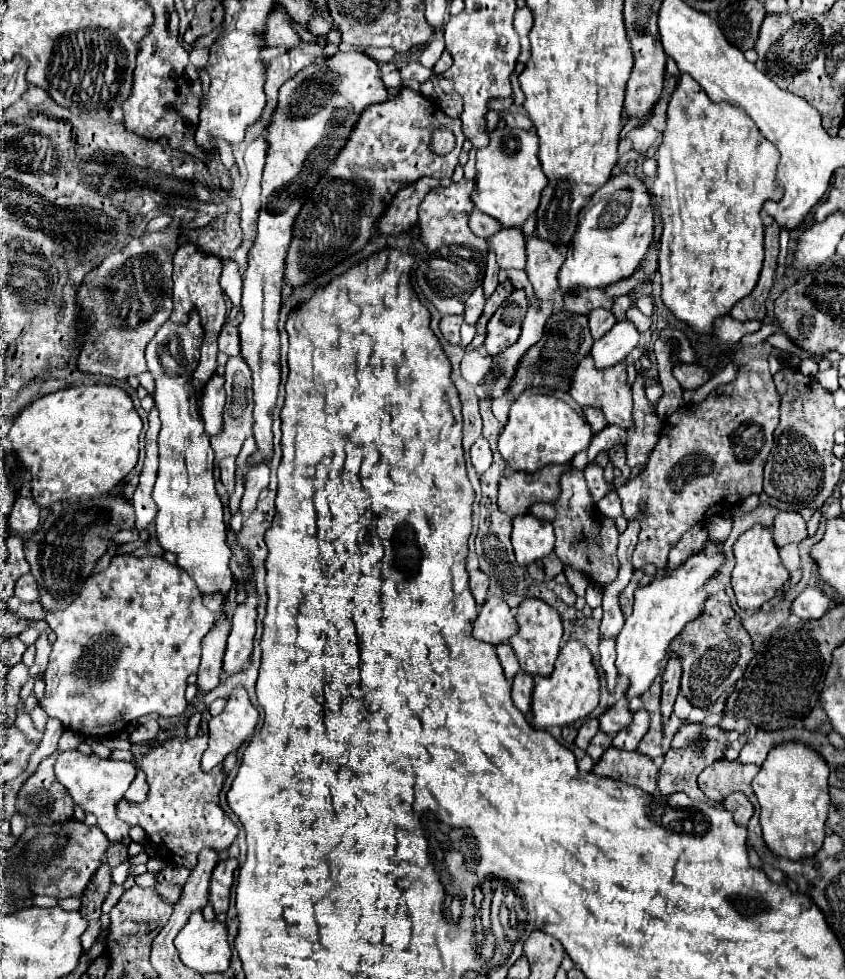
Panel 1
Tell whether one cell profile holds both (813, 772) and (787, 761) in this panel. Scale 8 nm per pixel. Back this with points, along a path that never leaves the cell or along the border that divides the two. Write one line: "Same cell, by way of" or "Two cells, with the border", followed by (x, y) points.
Same cell, by way of (817, 767)

